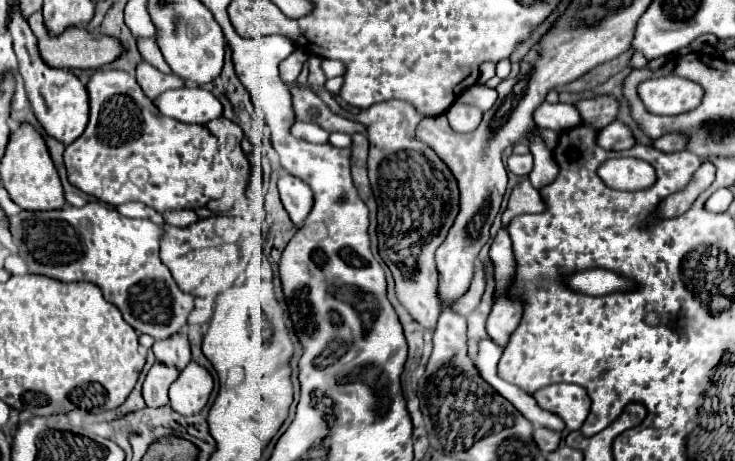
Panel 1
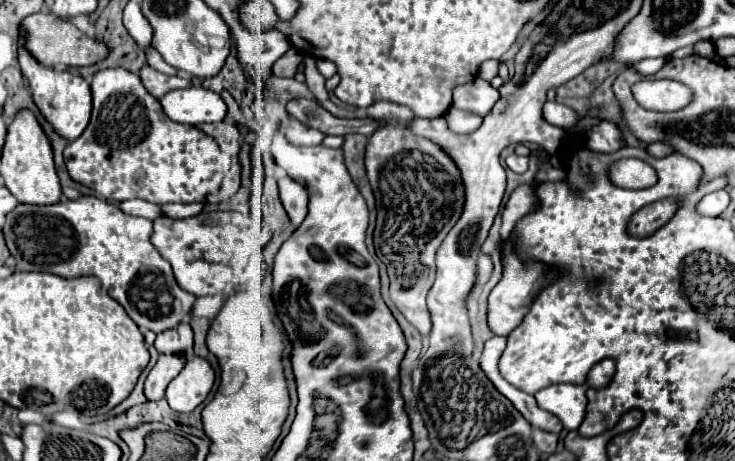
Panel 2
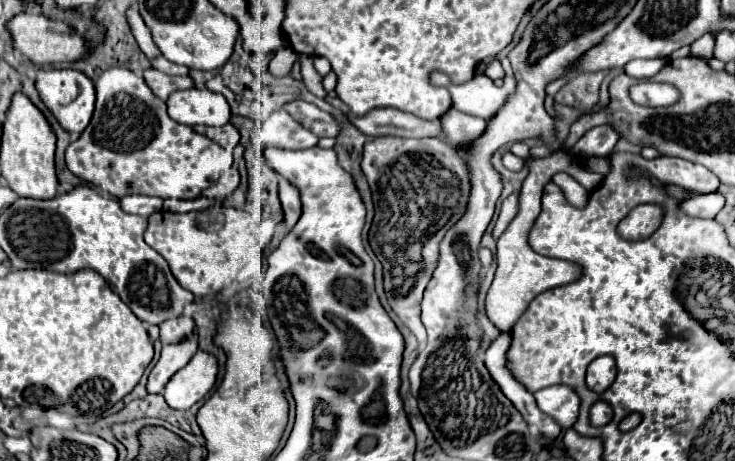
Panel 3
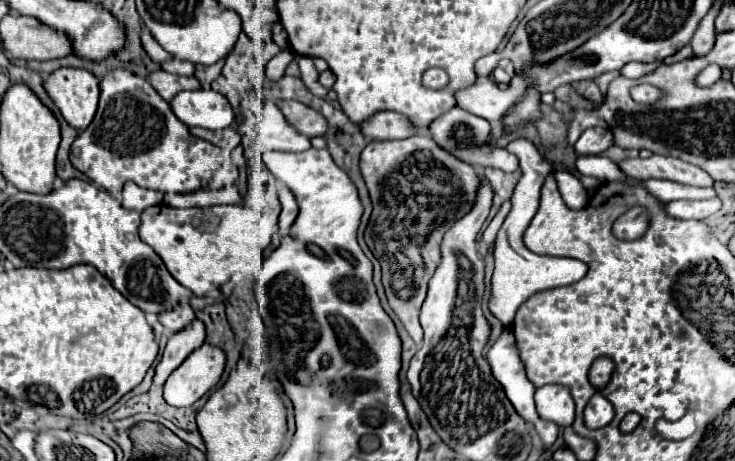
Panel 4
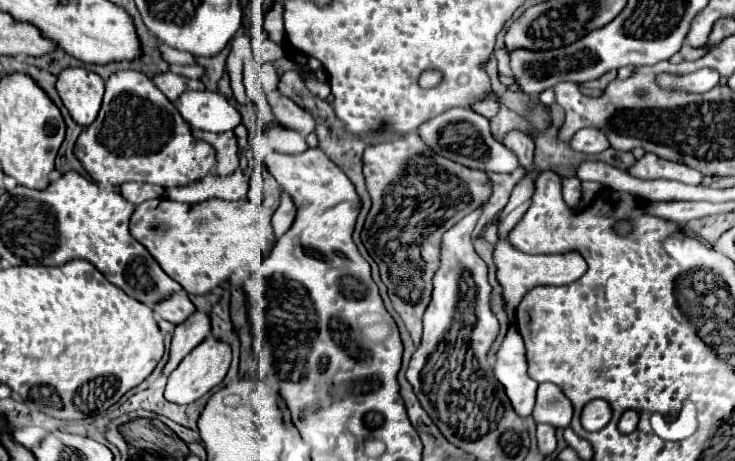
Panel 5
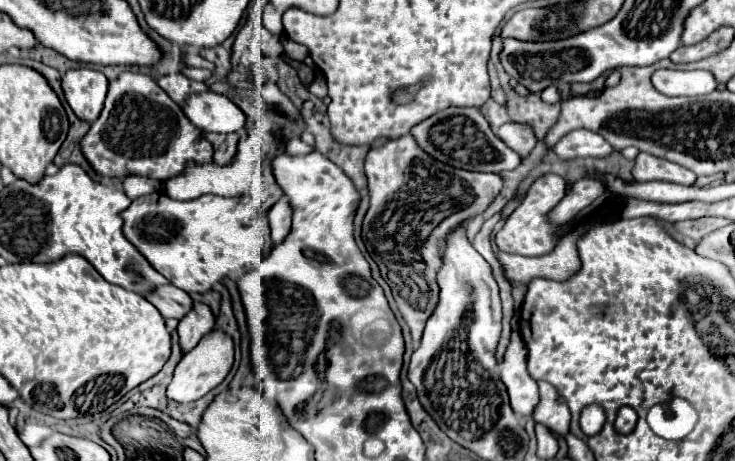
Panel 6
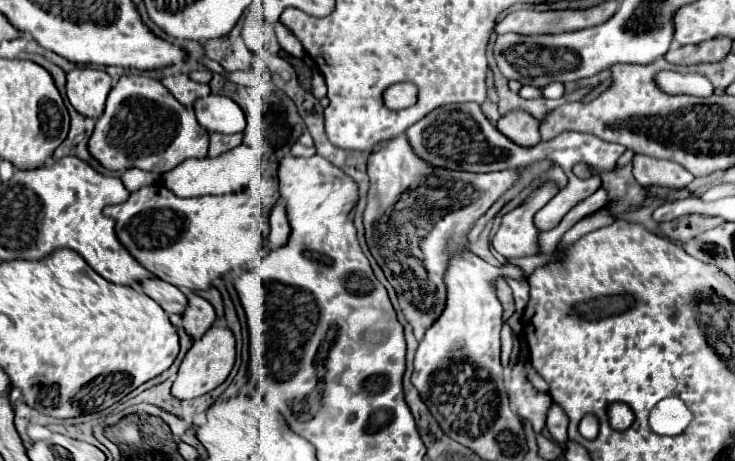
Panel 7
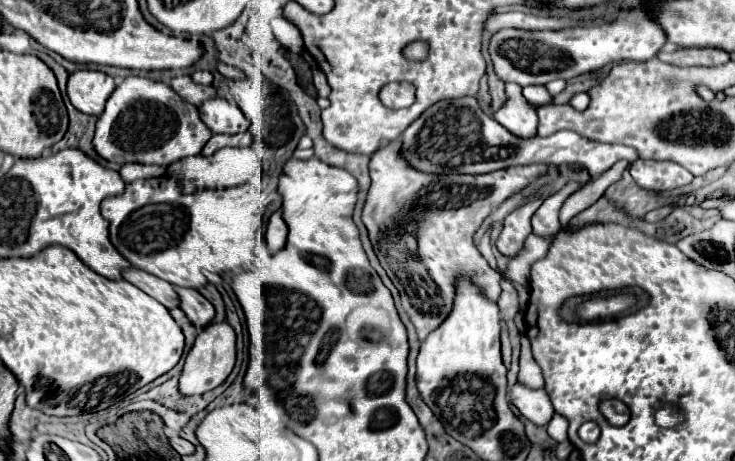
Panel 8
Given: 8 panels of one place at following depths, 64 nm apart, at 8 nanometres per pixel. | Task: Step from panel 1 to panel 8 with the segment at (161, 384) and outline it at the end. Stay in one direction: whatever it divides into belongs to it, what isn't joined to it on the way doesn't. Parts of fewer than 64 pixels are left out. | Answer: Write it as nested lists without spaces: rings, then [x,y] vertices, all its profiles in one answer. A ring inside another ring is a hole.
[[[176,288],[176,294],[180,294],[180,308],[186,312],[188,320],[196,326],[206,326],[214,318],[214,306],[192,288]]]

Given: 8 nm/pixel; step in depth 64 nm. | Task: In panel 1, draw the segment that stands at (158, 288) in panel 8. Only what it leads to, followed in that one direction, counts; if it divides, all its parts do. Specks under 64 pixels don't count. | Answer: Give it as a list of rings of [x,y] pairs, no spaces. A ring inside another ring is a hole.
[[[176,332],[176,334],[172,334],[172,338],[154,342],[152,350],[160,362],[176,366],[178,370],[184,370],[186,364],[192,360],[190,340],[188,340],[186,332]]]

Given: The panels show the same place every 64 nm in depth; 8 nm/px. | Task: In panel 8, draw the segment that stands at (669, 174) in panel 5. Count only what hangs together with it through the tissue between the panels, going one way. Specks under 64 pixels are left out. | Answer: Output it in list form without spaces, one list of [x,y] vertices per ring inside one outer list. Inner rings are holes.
[[[642,158],[630,164],[630,172],[640,187],[656,192],[669,191],[690,184],[694,178],[676,162],[656,162]]]

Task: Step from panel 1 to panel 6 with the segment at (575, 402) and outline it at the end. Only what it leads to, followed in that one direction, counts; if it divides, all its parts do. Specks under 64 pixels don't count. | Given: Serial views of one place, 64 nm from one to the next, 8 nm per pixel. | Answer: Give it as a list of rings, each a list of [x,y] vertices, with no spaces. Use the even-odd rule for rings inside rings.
[[[538,381],[540,404],[534,412],[534,420],[548,426],[553,432],[565,436],[569,432],[570,412],[566,402],[558,396],[556,388],[546,381]]]

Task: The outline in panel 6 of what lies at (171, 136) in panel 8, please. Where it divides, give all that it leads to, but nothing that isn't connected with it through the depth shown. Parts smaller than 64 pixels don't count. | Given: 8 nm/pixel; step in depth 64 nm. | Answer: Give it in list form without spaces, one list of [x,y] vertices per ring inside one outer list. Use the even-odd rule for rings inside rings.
[[[122,72],[118,80],[110,82],[104,110],[100,118],[92,122],[90,132],[84,136],[82,152],[96,172],[116,178],[124,178],[128,174],[142,174],[156,180],[168,180],[172,176],[178,176],[188,160],[212,162],[212,144],[204,140],[202,130],[188,122],[182,108],[176,102],[172,102],[172,98],[164,94],[164,90],[160,90],[154,78],[138,72]]]

